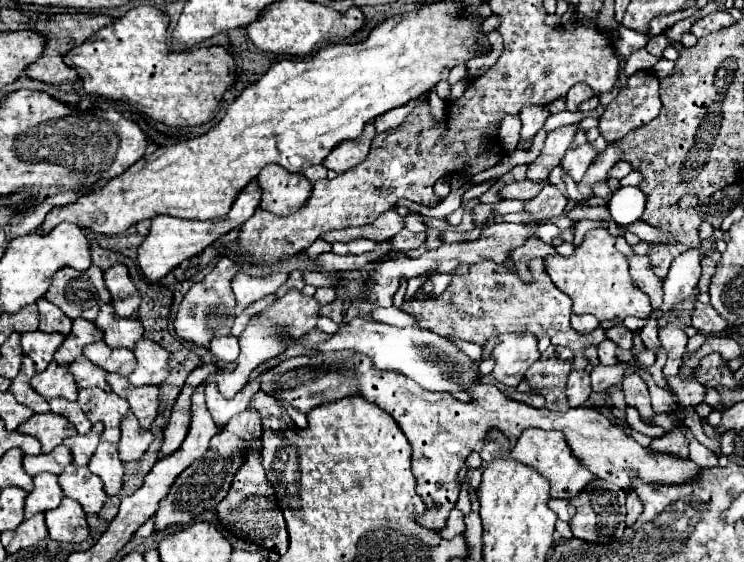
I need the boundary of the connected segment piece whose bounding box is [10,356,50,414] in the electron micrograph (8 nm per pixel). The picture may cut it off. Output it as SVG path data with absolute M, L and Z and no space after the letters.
M24 356L24 360L22 360L22 368L20 368L20 374L12 380L10 392L14 394L14 398L16 398L20 404L32 408L34 412L38 412L38 414L42 414L42 412L50 412L48 402L46 402L40 394L36 394L34 388L30 386L30 380L32 380L34 374L36 374L34 362L32 362L28 356Z

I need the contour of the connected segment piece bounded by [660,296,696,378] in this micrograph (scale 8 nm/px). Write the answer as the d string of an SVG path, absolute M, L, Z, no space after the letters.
M696 296L684 300L680 304L682 312L680 312L678 320L672 320L670 326L660 330L660 344L668 352L668 360L666 360L664 370L662 370L664 378L666 376L676 376L678 370L680 370L684 348L686 348L686 342L688 342L688 336L684 334L684 326L690 326L690 316L692 316L694 302L696 302Z

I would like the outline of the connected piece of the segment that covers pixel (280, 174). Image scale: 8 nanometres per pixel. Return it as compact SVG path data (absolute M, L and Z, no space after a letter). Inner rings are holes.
M276 164L262 168L258 184L262 188L260 208L276 216L294 214L312 194L312 184L304 174L288 174L288 170Z

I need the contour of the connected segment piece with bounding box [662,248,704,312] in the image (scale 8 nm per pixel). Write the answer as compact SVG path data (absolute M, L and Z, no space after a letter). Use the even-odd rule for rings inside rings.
M700 248L686 250L686 252L682 252L674 258L674 262L670 266L670 272L664 280L662 312L672 310L682 298L688 298L696 292L702 258L704 258L704 252Z

